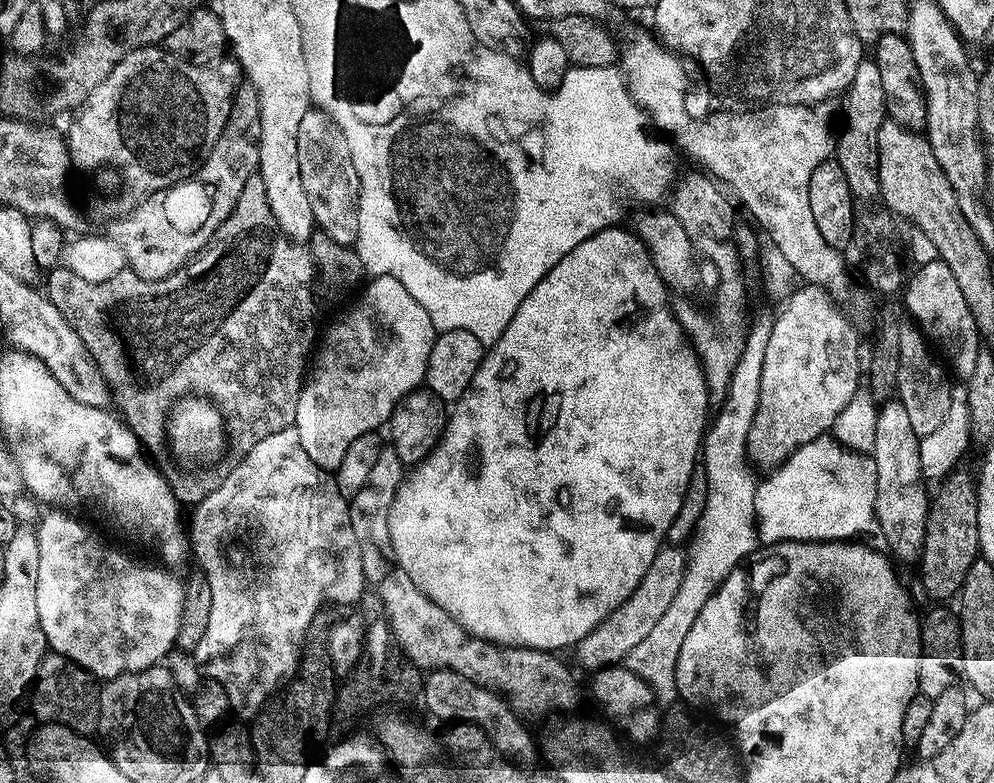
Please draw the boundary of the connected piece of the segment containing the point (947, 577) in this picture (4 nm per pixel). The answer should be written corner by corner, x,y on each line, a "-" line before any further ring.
953,470
939,481
940,488
930,500
924,548
920,552
920,588
932,602
948,602
964,585
970,566
978,558
978,502
973,473

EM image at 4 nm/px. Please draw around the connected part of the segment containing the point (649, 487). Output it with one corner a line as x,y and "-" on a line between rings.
606,227
598,234
586,238
586,242
578,242
578,246
574,246
574,250
570,250
570,254
566,254
566,258
558,261
549,270
548,276
542,278
542,282
538,282
538,286
534,286
534,290
530,290
530,294
526,294
522,306
518,306
514,318
510,318
510,326
506,326
506,330
502,330
498,339
485,351
482,362
478,366
468,389
460,395
459,400
451,405
439,444
428,453
425,460
415,465
400,481
400,489
396,491
394,502
388,508
388,541
392,543
391,555
394,557
396,565
408,575
410,582
414,582
414,586
418,586
418,590
422,590
422,594
426,594
426,598
430,598
430,602
434,602
442,610
446,610
446,614
450,614
450,618
454,618
458,622
458,626
462,626
471,636
477,636
480,640
489,640
492,644
506,644
510,648
537,648
543,652
556,654
561,651
559,648
571,649
579,640
586,638
586,634
590,634
590,630
597,628
636,589
642,578
648,573
648,567
652,565
656,555
662,551
662,545
665,543
665,541
663,542
664,532
671,530
672,523
675,522
676,515
680,512
680,499
684,496
684,487
687,486
688,479
692,476
692,467
695,464
697,467
698,457
702,452
702,431
706,426
706,416
704,420
700,411
704,408
706,384
702,379
699,357
697,353
696,356
692,353
691,346
693,347
693,345
691,343
684,344
686,333
676,320
670,307
670,297
667,296
669,293
666,291
666,285
656,272
656,267
652,264
648,253
644,251
643,247
638,246
638,241
631,231
626,232
624,229
616,227

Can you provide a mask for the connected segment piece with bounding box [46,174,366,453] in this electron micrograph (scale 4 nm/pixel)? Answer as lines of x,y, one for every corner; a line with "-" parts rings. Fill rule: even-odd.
253,174
246,182
242,194
238,194
238,202
232,213
226,218
226,222
222,222
222,226
218,226
218,230
212,235
212,241
202,251
196,253
184,267
161,280
140,280
138,274
134,274
130,270
122,271
116,277
107,278
106,282
83,281
82,278
76,277
68,268
63,266
57,266
47,273
46,295
48,299
61,311
63,318
66,318
66,322
77,331
78,337
85,343
90,358
97,364
97,370
108,384
111,399
115,406
117,404
120,407
118,409
119,415
149,453
158,451
160,447
165,447
166,417
171,412
173,405
189,394
207,397
220,409
226,425
227,439
231,443
233,440
240,447
240,450
251,448
257,440
266,438
270,434
278,434
278,430
293,427
296,422
300,390
306,379
306,369
309,367
310,357
313,355
314,345
318,340
316,323
327,314
328,308
334,307
343,296
350,295
352,291
355,293
365,279
364,263
361,262
358,253
348,246
316,248
312,253
308,253
304,246
256,248
256,228
263,226
264,216
266,220
266,200
263,195
258,194
261,188
262,181
259,175

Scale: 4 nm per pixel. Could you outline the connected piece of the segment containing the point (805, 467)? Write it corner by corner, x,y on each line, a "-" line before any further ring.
825,434
806,442
801,448
797,448
783,464
775,470
769,471
764,481
760,480
755,485
754,510
756,511
756,535
761,545
781,544
787,540
839,540
841,542
852,542
857,538
864,538
867,532
875,533
876,526
876,467
871,455
852,451
844,444
837,442
835,435

